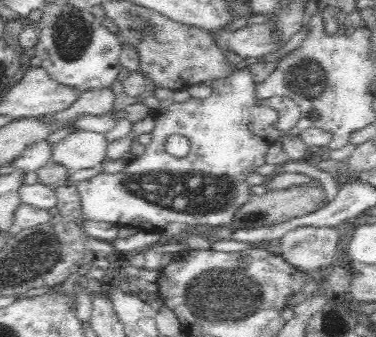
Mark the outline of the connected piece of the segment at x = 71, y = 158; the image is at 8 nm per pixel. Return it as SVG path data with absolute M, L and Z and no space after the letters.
M75 129L53 147L51 160L67 168L71 175L82 169L101 166L108 146L105 135Z

